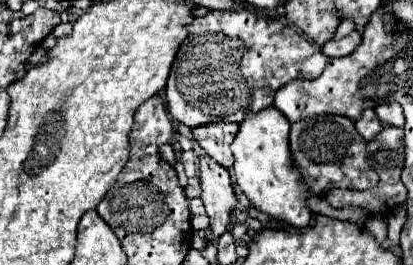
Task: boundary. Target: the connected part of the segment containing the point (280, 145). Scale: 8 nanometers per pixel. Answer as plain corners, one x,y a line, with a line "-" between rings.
267,107
259,113
247,115
241,123
235,141
231,143
231,151
235,155
235,179
239,189
249,197
251,205
265,213
269,219
279,221
287,227
303,229
311,223
311,209
307,205
309,197
307,187
303,187
303,177
299,169
293,165
289,151
289,121
275,109

